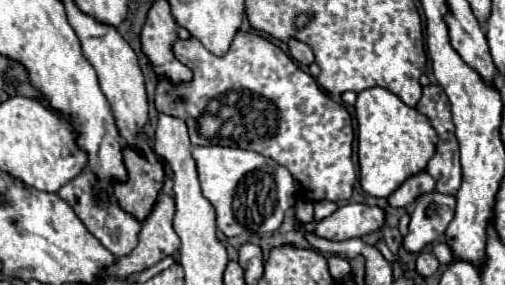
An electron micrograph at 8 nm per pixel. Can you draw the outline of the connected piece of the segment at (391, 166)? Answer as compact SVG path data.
M373 87L357 93L355 101L355 117L357 117L357 155L359 155L359 181L365 193L373 197L389 197L407 177L423 171L427 167L427 161L435 153L437 145L437 133L429 125L429 119L421 115L417 109L407 107L397 95L383 87Z

